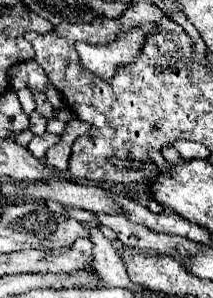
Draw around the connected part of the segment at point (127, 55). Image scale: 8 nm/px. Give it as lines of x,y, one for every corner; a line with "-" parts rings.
142,24
140,28
120,32
118,38
108,44
76,42
74,46
82,68
94,72
102,80
110,80
120,66
132,64
138,58
144,40
154,32
158,32
158,24

